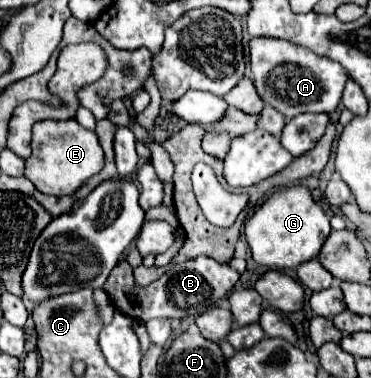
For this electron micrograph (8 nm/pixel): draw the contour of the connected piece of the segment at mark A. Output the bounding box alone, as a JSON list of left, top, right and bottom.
[250,39,348,119]

